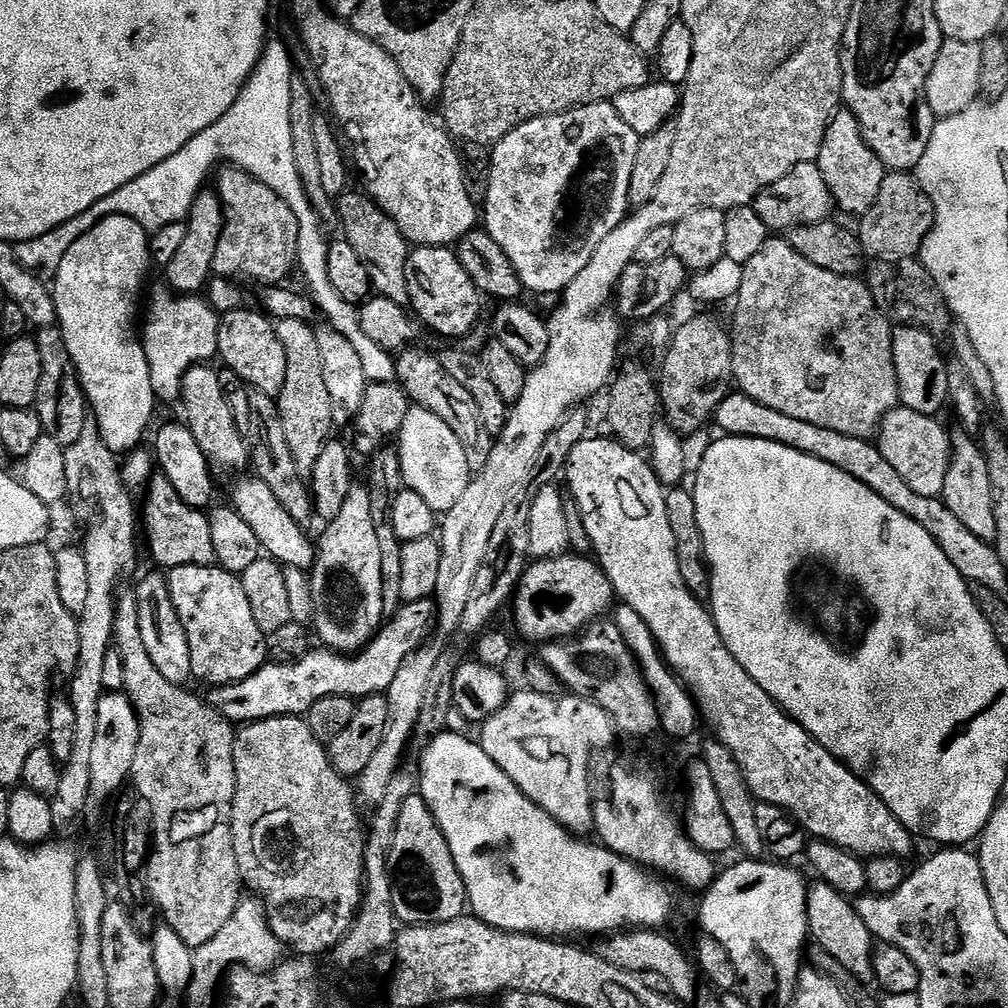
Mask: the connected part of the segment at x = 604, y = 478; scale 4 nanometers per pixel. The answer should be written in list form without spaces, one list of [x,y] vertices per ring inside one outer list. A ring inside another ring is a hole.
[[[585,438],[582,442],[578,442],[578,446],[574,446],[574,450],[570,450],[570,456],[564,466],[562,476],[563,479],[568,479],[569,489],[567,488],[567,491],[570,493],[571,503],[575,504],[576,511],[580,513],[582,522],[586,526],[586,534],[592,543],[592,552],[595,559],[599,563],[600,569],[606,574],[606,578],[610,578],[613,593],[625,605],[633,607],[635,613],[646,622],[646,626],[652,631],[652,639],[655,641],[656,647],[659,648],[665,663],[668,664],[677,679],[684,685],[692,699],[695,700],[695,705],[703,723],[708,723],[716,731],[715,739],[719,743],[725,744],[730,750],[730,754],[734,754],[734,758],[744,775],[744,781],[747,782],[748,789],[752,791],[753,797],[765,804],[787,808],[809,837],[817,840],[828,840],[839,848],[845,848],[848,852],[856,853],[861,858],[874,856],[908,858],[908,855],[912,852],[913,833],[909,832],[906,826],[902,826],[902,822],[898,822],[898,818],[894,818],[894,814],[890,814],[886,802],[882,802],[882,798],[878,798],[878,794],[874,794],[872,787],[859,780],[846,765],[834,759],[797,720],[792,719],[787,712],[781,709],[776,701],[766,694],[766,690],[762,690],[762,686],[758,686],[758,682],[754,682],[750,678],[750,674],[746,674],[746,670],[742,670],[742,666],[734,658],[734,654],[730,654],[726,642],[722,642],[722,634],[718,630],[718,626],[712,621],[711,611],[694,594],[690,594],[686,582],[682,582],[682,572],[678,570],[678,554],[676,553],[676,543],[674,542],[674,530],[670,530],[670,518],[666,518],[666,488],[665,485],[660,483],[656,473],[650,470],[649,461],[639,451],[627,449],[626,446],[613,438],[605,438],[606,440],[592,439]]]

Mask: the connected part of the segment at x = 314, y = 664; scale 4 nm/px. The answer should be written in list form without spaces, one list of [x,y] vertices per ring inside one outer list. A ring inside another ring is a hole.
[[[431,599],[401,603],[380,631],[355,654],[341,654],[331,650],[309,650],[293,664],[265,663],[250,678],[242,678],[233,684],[218,684],[207,689],[206,699],[233,725],[243,726],[256,720],[275,716],[303,717],[318,702],[327,696],[350,696],[363,698],[387,693],[390,682],[410,654],[421,647],[420,635],[434,624],[434,604]]]

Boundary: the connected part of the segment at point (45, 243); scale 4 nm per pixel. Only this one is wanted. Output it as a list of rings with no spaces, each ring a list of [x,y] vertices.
[[[269,39],[265,43],[260,63],[256,65],[251,78],[244,83],[234,106],[230,106],[230,110],[222,114],[214,126],[206,126],[202,134],[190,138],[190,142],[186,142],[178,154],[166,158],[166,162],[158,162],[158,166],[134,178],[134,182],[126,182],[122,190],[114,190],[114,194],[102,198],[90,206],[90,210],[82,210],[78,218],[70,218],[70,222],[62,222],[62,226],[27,241],[26,267],[45,282],[55,281],[58,266],[62,266],[62,258],[66,258],[66,250],[70,250],[70,246],[74,246],[74,242],[78,242],[78,238],[82,238],[82,234],[89,232],[99,220],[105,220],[108,216],[134,218],[134,222],[138,222],[149,234],[162,230],[162,226],[183,224],[188,219],[194,198],[205,187],[204,179],[208,174],[210,176],[217,166],[231,165],[270,186],[270,190],[274,190],[274,194],[278,194],[278,198],[282,198],[282,202],[294,210],[294,218],[298,218],[296,268],[304,275],[307,295],[316,305],[319,315],[328,319],[325,321],[330,327],[338,330],[338,334],[342,334],[342,338],[354,346],[358,359],[362,361],[362,374],[366,374],[368,383],[394,384],[396,361],[393,353],[366,336],[357,305],[348,304],[346,298],[340,297],[326,275],[329,241],[324,240],[325,225],[312,208],[300,177],[298,162],[294,162],[294,137],[290,134],[290,90],[294,67],[287,46],[283,39]]]

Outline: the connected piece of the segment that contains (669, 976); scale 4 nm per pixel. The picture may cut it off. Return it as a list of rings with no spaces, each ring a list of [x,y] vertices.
[[[651,928],[621,930],[605,939],[608,941],[598,948],[598,954],[606,962],[627,972],[662,974],[662,978],[666,978],[666,982],[670,985],[671,995],[679,1000],[681,1005],[691,1005],[698,995],[698,987],[696,988],[698,976],[694,971],[693,961],[690,959],[689,953],[687,956],[670,937],[663,936],[664,934],[663,931]]]

